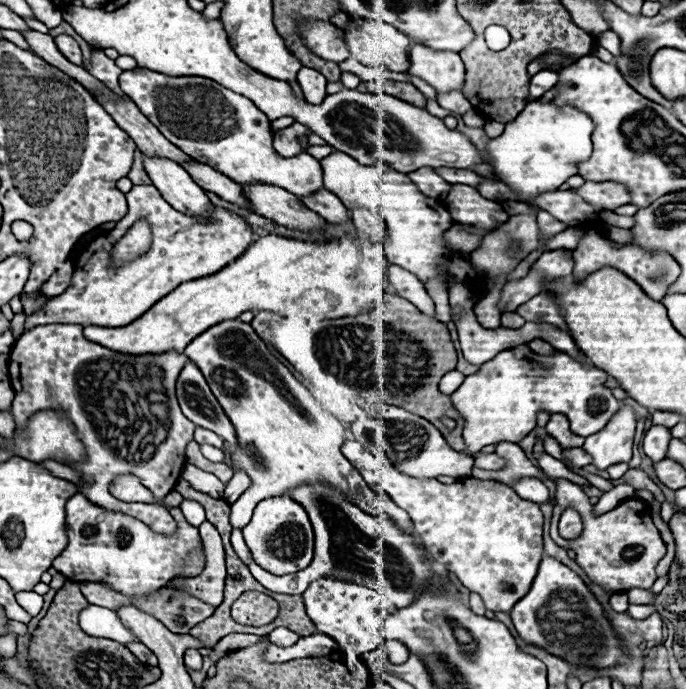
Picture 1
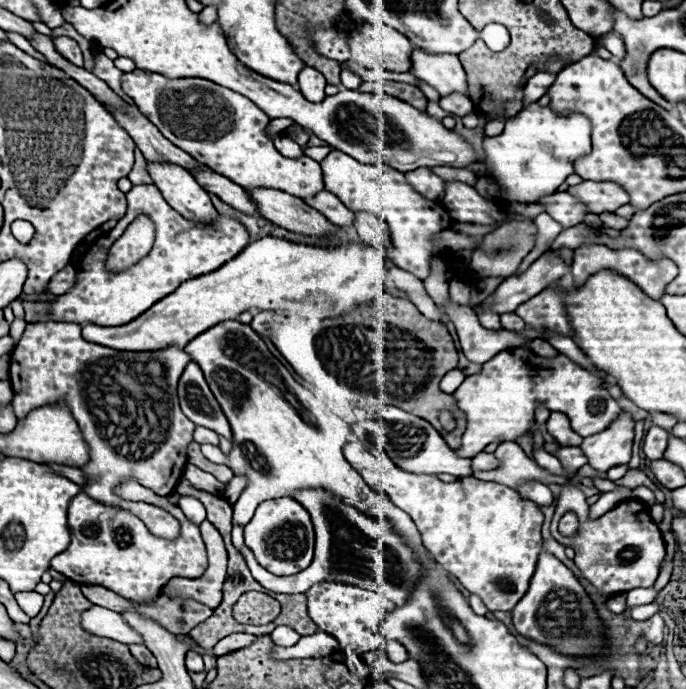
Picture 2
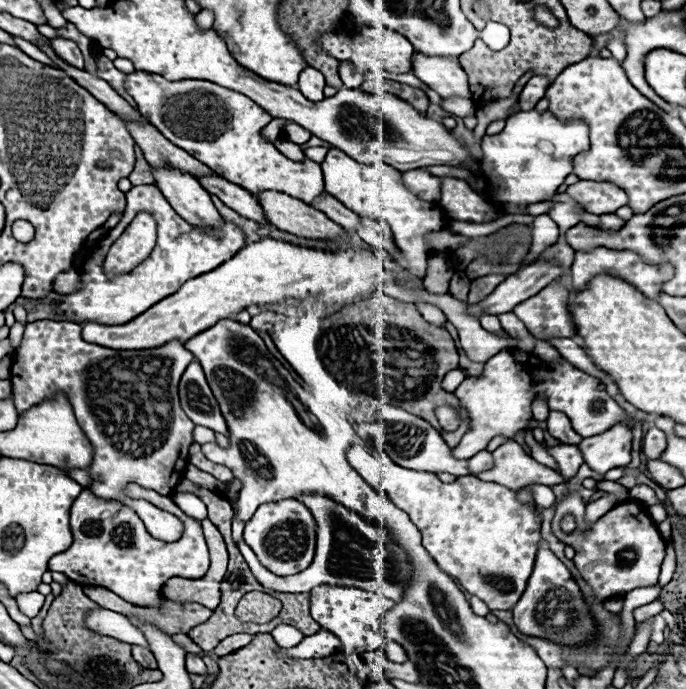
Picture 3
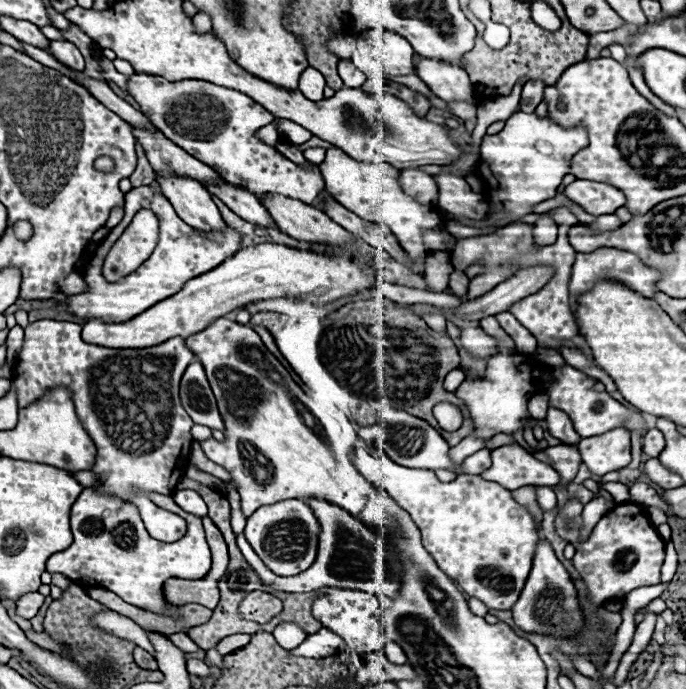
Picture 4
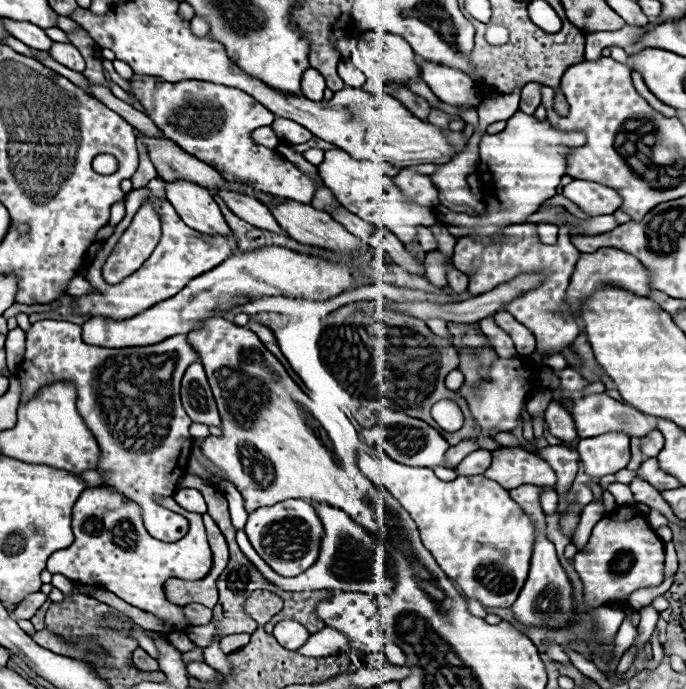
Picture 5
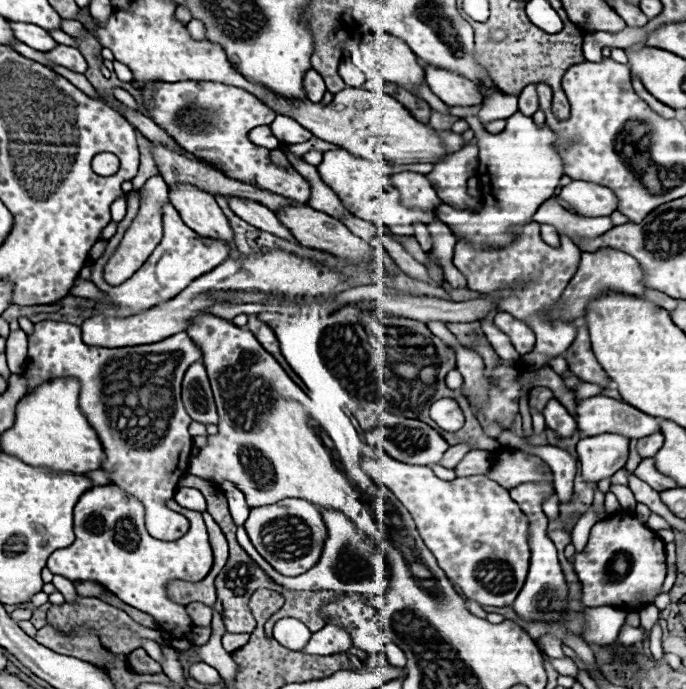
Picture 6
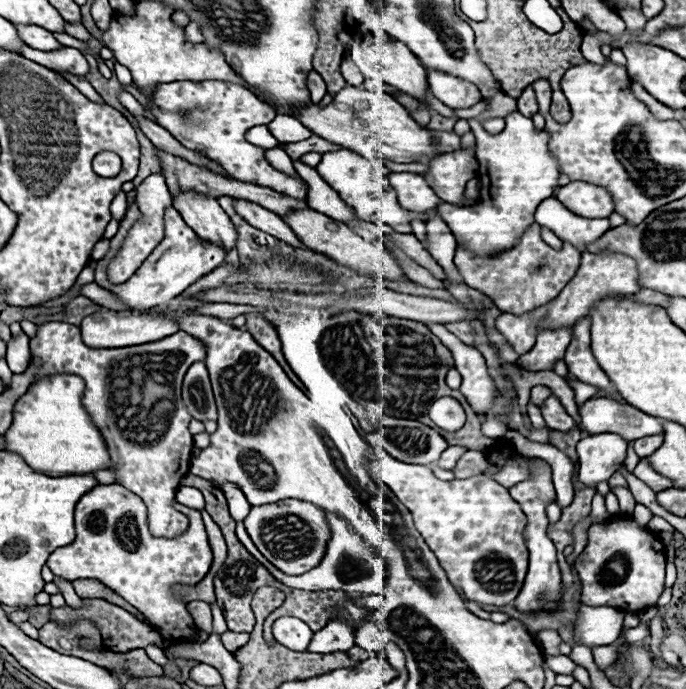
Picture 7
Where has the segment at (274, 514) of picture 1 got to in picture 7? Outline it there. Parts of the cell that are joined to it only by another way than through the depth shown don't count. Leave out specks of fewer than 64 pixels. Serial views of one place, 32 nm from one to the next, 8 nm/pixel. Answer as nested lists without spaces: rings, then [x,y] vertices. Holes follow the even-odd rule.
[[[280,500],[266,506],[254,506],[244,520],[244,526],[262,556],[290,576],[312,570],[322,560],[326,542],[330,540],[330,526],[324,512],[304,500]]]

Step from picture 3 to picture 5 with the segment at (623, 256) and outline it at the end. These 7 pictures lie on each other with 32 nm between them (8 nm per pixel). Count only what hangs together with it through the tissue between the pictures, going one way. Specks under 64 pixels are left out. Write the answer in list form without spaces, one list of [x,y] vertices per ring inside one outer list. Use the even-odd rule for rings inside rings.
[[[600,248],[592,254],[580,254],[580,258],[576,262],[576,268],[574,268],[574,274],[570,278],[570,286],[566,290],[566,300],[568,300],[568,306],[570,306],[570,314],[578,316],[582,298],[590,296],[600,284],[614,284],[614,286],[622,286],[624,290],[630,290],[638,296],[650,296],[650,292],[652,292],[650,280],[652,280],[652,272],[646,270],[640,264],[640,260],[632,254],[628,254],[628,252],[622,252],[622,250],[616,250],[616,248]]]

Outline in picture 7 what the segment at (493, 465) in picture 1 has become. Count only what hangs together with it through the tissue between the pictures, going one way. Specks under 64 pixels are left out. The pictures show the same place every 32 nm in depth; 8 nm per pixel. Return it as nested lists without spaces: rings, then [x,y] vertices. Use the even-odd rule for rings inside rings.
[[[468,450],[462,460],[458,460],[456,468],[452,470],[456,478],[470,478],[470,476],[478,476],[484,474],[486,470],[486,452],[484,450]]]

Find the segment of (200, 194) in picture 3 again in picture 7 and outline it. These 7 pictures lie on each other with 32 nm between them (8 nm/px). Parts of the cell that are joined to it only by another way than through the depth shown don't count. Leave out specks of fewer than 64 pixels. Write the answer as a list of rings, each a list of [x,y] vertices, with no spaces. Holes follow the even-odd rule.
[[[180,190],[172,196],[172,206],[182,214],[184,222],[198,236],[202,236],[204,240],[214,240],[216,244],[222,244],[226,250],[234,248],[234,224],[212,196],[194,190]]]

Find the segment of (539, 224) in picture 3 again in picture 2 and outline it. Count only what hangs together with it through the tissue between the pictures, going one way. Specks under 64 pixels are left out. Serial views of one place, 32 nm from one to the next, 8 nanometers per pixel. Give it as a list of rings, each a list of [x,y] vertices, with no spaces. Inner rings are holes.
[[[548,212],[538,214],[538,216],[534,218],[534,222],[536,222],[536,228],[538,228],[538,234],[536,234],[536,246],[534,246],[534,250],[522,260],[522,264],[518,266],[518,272],[514,272],[512,276],[524,274],[524,270],[526,270],[536,258],[540,258],[540,256],[548,250],[548,244],[564,230],[564,228],[562,228]]]

